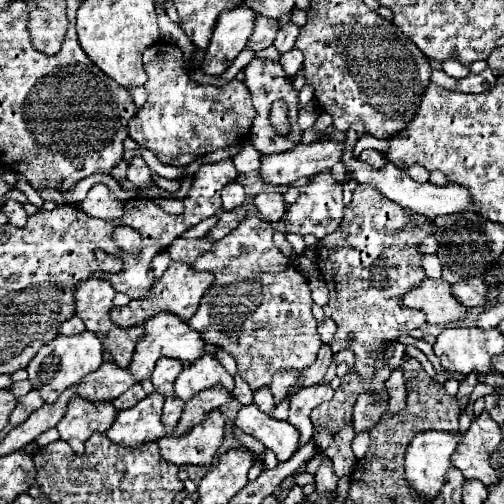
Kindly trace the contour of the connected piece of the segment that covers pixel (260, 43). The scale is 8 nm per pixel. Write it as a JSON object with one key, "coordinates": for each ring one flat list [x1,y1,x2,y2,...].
{"coordinates":[[256,14,254,30,252,30,252,36,250,36,246,46,250,50,262,50,262,48,270,46,274,42,274,36,276,36,276,24,278,24,278,20,272,20,272,18,266,18,262,14]]}

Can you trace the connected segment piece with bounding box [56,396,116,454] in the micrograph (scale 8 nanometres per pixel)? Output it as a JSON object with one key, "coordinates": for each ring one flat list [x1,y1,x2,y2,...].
{"coordinates":[[72,396,64,418,60,424,56,424,60,438,70,444,74,454,84,452,84,442,94,432,106,432,108,424,112,424,112,416,116,416,116,410,110,402,96,404,98,402,84,400,82,396]]}

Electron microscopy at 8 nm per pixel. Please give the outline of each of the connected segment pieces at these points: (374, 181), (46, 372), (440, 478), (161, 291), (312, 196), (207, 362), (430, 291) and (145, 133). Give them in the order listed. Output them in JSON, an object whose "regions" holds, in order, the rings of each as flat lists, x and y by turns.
{"regions":[[[356,124,356,128,350,128,346,132,346,140,344,140,344,152,342,152,342,164,346,166,346,170,350,172,350,176,358,182,358,184,370,184,374,188,378,188,388,200,400,204,402,208,410,208,414,212,424,212,424,216,442,216,442,214,454,214,454,212,476,212,476,202,472,200,468,188,448,182,444,186,436,186,432,182,416,182,412,178,408,178,400,168,396,168,394,164,386,164,380,170,374,170,370,164,364,164,360,158,354,156,354,144,360,138,364,126]],[[90,330,76,334,76,336,58,336,46,346,40,348,38,356,28,364,28,380,34,388,40,390,46,404,56,402,56,398,64,392,64,388,70,388,72,384,78,384,86,374,94,372,102,364,102,344]],[[464,410,460,414,460,430,458,432,436,432,436,430,426,430,426,432,416,432,416,436,412,438,412,442,408,444,406,456,404,456,404,466,406,466,406,480,410,484,410,488,424,496,426,500,432,500,440,494,444,482,446,482,446,474,452,466,450,456,454,454,454,450,458,448,458,444,462,442,464,432,468,430,472,422,472,414,468,410]],[[172,262,172,264,166,268,164,276,154,282,154,286,150,288,150,292,148,292,144,298,140,298,140,300,130,300,130,304,128,304,128,306,122,306,122,308,112,308,112,310,110,310,110,318,112,318,114,324,124,326,124,328,144,324,148,318,152,318,152,316,156,316,156,314,160,314,160,312,172,312,172,314,178,314,180,318,188,320,188,318,196,312,196,308,198,308,198,304,200,304,204,292,206,292,212,284,214,284,214,276,212,276,210,272,196,272,196,270,194,270,190,264,186,264,186,262]],[[324,170,320,174,316,174,310,184,304,188,304,194,298,196,298,200,294,204,288,206,284,222,286,222,286,232,294,232,300,236,312,234,318,240,322,240,326,234,332,234,344,214,344,202,342,202,342,186,332,178,330,170]],[[204,354,200,360,196,360,194,364,190,364,188,368,184,368,180,372,180,376,176,378,174,390,176,390,178,398,190,400,200,390,212,388,218,382,224,384,224,388,228,388,228,390,234,388,234,378,220,364,220,360,214,354]],[[426,278,418,288,402,296,402,304,424,310,428,324,448,324,462,320,468,314,468,308,454,298,452,284,442,278]],[[160,40,144,50,144,70,148,74,148,82,144,86,148,90,148,100,128,124,130,138,134,138,140,146,146,146,148,150,152,150,154,156,162,164,172,164,172,166,186,166,206,152,214,152,218,148,226,148,232,144,244,144,248,140,252,120,256,116,256,110,252,106,250,92,248,92,246,84,236,78,224,86,218,86,218,88,196,84,186,74,184,66,180,70,180,64,178,64,180,58,178,58,178,54,172,56,172,48,178,48,178,46,172,42]]]}

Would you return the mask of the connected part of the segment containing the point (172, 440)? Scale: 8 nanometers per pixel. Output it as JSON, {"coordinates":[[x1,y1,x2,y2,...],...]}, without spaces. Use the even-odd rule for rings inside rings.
{"coordinates":[[220,410,208,412,204,422,196,424,180,436,164,436,156,440,160,458,172,464,212,464,218,446,222,444,226,418]]}

